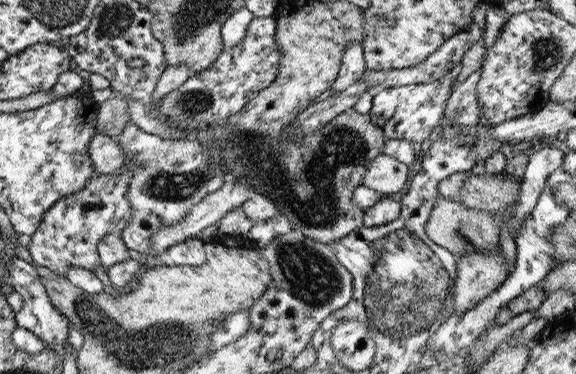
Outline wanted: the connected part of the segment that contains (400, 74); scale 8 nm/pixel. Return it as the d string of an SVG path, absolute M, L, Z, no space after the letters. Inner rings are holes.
M471 23L465 31L459 32L455 36L451 36L450 39L445 40L445 43L437 49L437 51L430 54L423 62L415 64L409 68L393 69L393 70L369 70L366 69L361 81L365 80L367 88L369 86L377 86L378 90L385 88L395 88L395 86L407 86L411 84L429 83L431 81L437 81L441 79L441 76L445 75L451 67L456 68L458 64L461 64L465 52L475 44L475 42L482 39L481 31L478 24Z

